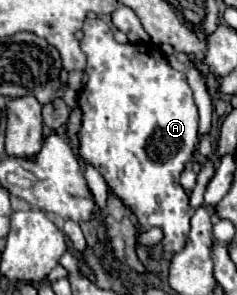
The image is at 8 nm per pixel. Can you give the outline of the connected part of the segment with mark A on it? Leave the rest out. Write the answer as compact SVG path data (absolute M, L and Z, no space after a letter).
M100 18L86 20L82 32L84 38L80 46L88 58L88 84L78 96L78 106L84 112L82 130L78 134L80 156L104 176L106 184L132 208L142 226L158 226L164 230L164 240L156 244L152 258L160 258L164 252L178 252L188 242L192 218L188 196L180 186L180 172L198 146L198 108L186 76L174 70L154 44L118 44L110 26Z

